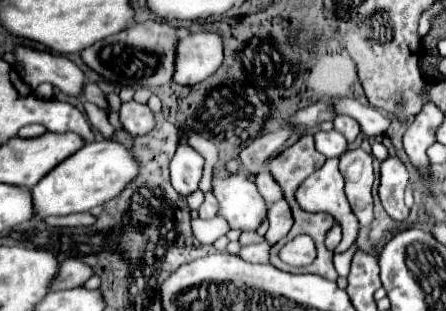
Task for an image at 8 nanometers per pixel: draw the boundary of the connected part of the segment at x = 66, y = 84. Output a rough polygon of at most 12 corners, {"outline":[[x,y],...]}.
{"outline":[[16,47],[22,79],[80,97],[84,73],[66,57]]}

